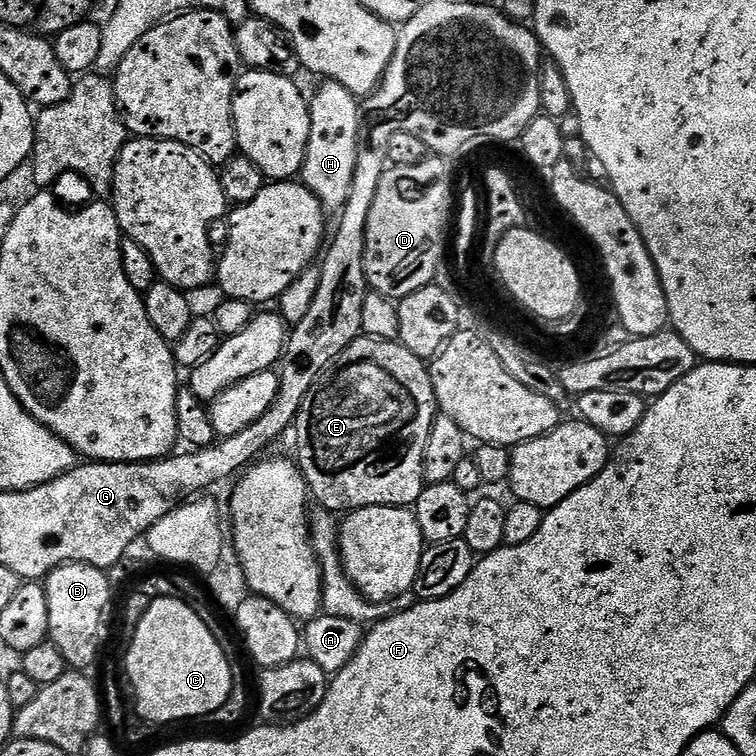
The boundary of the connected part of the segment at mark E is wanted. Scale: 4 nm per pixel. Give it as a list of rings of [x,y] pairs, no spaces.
[[[361,334],[353,344],[346,346],[346,350],[342,350],[342,354],[338,354],[338,358],[334,358],[330,362],[330,366],[326,366],[326,370],[322,370],[322,374],[314,382],[314,386],[310,386],[310,394],[306,394],[306,398],[302,398],[302,406],[296,415],[294,425],[296,455],[294,455],[294,460],[304,476],[311,499],[317,500],[324,507],[321,509],[332,514],[337,514],[336,512],[347,514],[358,508],[407,508],[415,505],[417,498],[426,486],[424,482],[426,438],[430,438],[430,426],[436,415],[438,415],[438,405],[429,365],[425,361],[419,360],[414,354],[410,354],[410,350],[406,350],[406,346],[402,343],[395,340],[379,340],[373,336]]]

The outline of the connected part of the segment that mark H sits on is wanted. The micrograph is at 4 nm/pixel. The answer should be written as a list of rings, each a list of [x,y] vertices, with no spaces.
[[[333,80],[321,83],[321,88],[313,96],[310,96],[308,113],[310,114],[310,142],[306,146],[306,158],[300,167],[299,179],[318,198],[318,202],[325,213],[339,213],[343,209],[346,198],[350,192],[354,178],[354,162],[358,156],[358,142],[360,136],[361,105],[357,97],[353,96],[346,86],[342,86]]]

